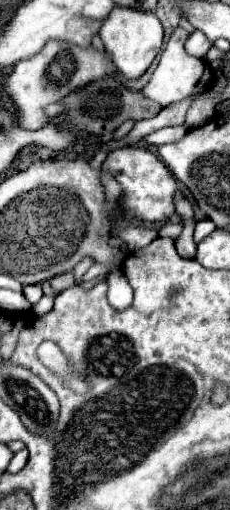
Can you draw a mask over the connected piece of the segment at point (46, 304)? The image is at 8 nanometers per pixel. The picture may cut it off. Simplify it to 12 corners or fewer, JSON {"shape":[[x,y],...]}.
{"shape":[[44,295],[30,309],[34,317],[42,317],[52,309],[54,299]]}

